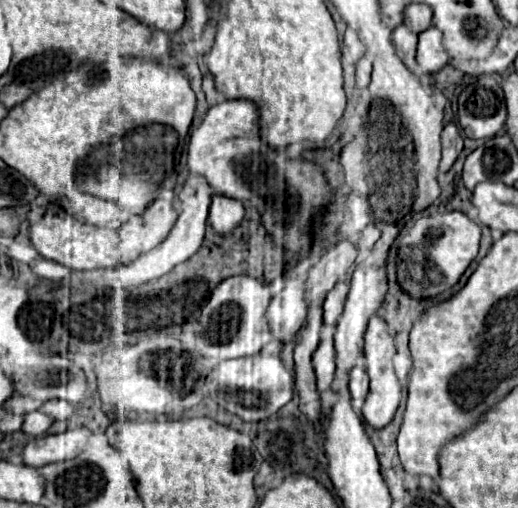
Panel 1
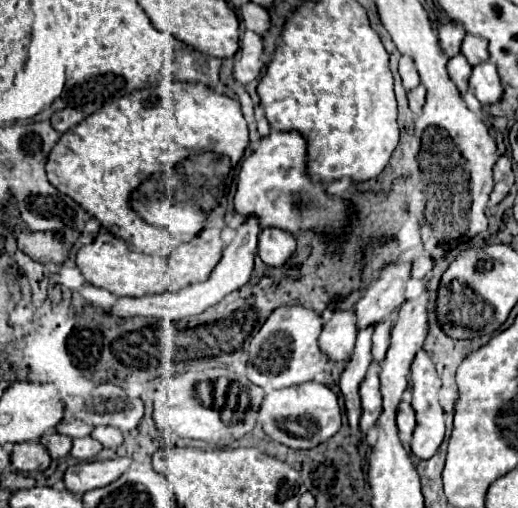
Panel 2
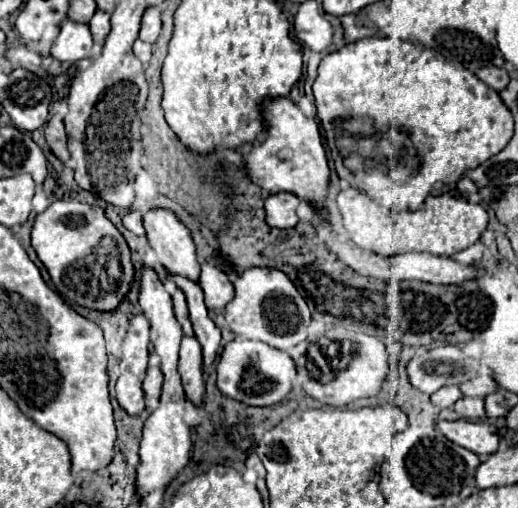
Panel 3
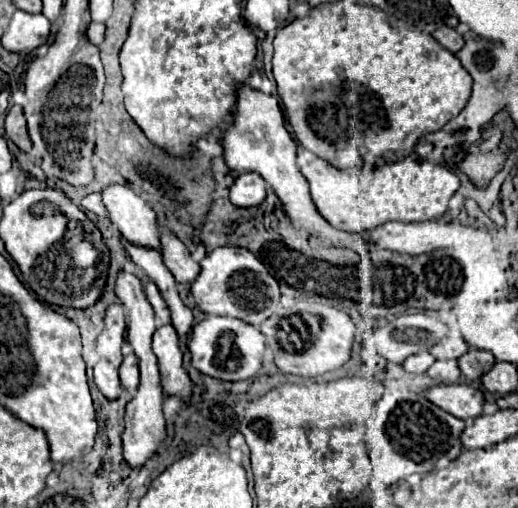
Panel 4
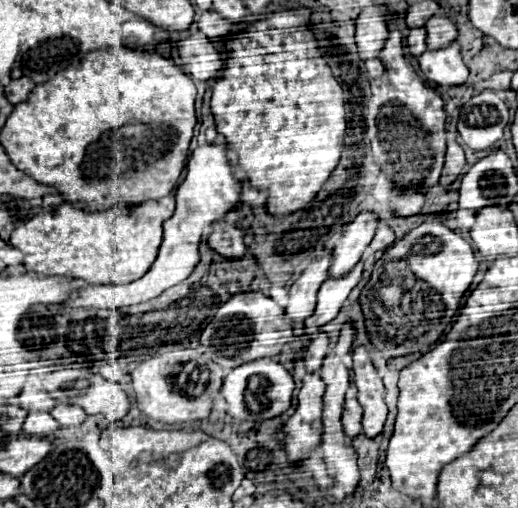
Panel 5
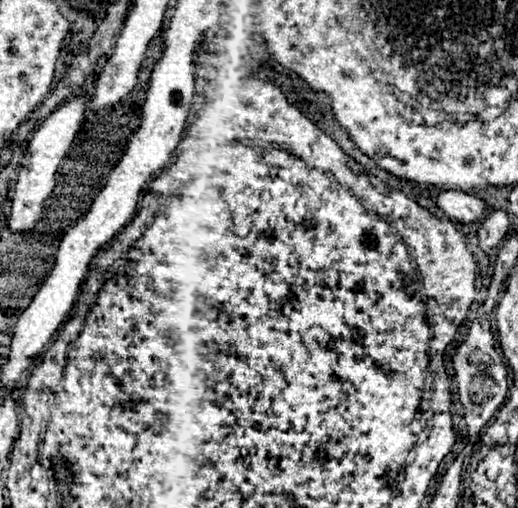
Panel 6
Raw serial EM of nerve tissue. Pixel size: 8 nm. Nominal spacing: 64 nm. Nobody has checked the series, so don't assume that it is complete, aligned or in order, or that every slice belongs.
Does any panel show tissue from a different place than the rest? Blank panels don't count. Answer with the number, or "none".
6

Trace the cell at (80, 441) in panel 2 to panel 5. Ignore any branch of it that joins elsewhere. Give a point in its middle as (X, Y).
(38, 424)

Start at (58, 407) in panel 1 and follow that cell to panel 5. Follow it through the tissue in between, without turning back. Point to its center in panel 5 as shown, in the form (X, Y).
(66, 414)

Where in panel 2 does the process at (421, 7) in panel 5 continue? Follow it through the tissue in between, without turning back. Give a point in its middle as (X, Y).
(451, 36)

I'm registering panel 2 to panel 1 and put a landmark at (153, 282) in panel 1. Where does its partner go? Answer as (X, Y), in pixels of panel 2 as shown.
(201, 311)

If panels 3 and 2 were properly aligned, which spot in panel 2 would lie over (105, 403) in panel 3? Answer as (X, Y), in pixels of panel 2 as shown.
(454, 444)

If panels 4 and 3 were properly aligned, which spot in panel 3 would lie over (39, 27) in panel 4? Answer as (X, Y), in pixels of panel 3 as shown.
(83, 37)

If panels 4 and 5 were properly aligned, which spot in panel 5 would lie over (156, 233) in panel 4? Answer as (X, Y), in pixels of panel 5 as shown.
(318, 274)

